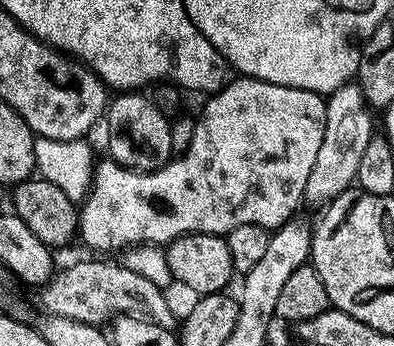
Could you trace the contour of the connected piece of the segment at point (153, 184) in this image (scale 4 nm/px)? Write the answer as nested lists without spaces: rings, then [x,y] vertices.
[[[238,76],[230,80],[229,86],[212,94],[209,101],[201,109],[201,115],[194,123],[194,135],[190,146],[184,154],[174,156],[150,173],[138,173],[136,169],[125,169],[116,165],[111,159],[98,160],[93,170],[93,184],[89,186],[89,196],[85,198],[79,209],[79,237],[85,240],[89,249],[94,249],[97,255],[113,255],[117,248],[133,247],[136,245],[168,246],[170,241],[180,237],[182,233],[216,233],[228,235],[235,227],[243,227],[243,223],[255,223],[259,227],[276,231],[287,222],[294,220],[296,211],[305,201],[307,179],[311,175],[311,167],[315,167],[315,159],[319,156],[319,146],[323,144],[323,127],[325,126],[326,98],[319,93],[312,93],[306,89],[296,89],[286,85],[276,85],[260,81],[254,77]]]

